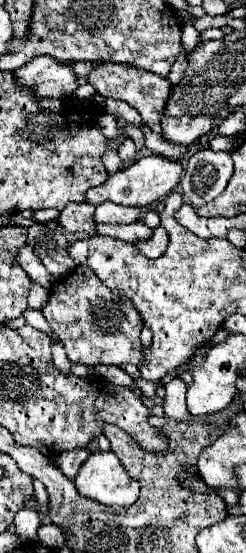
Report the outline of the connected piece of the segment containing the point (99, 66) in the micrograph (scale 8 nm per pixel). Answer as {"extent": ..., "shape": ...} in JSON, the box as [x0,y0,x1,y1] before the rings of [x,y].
{"extent":[87,62,171,134],"shape":[[[93,62],[93,70],[87,74],[87,82],[105,98],[125,100],[141,114],[143,122],[157,134],[161,134],[161,114],[165,108],[165,100],[171,92],[171,82],[161,76],[153,76],[153,72],[141,72],[141,68],[133,68],[129,64],[117,62]]]}

